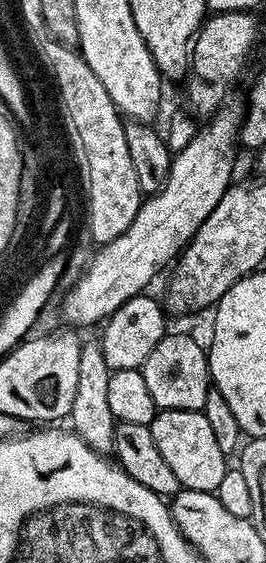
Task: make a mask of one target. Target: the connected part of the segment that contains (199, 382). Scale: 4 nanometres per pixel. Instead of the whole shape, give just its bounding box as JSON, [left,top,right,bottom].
[141,330,213,411]

